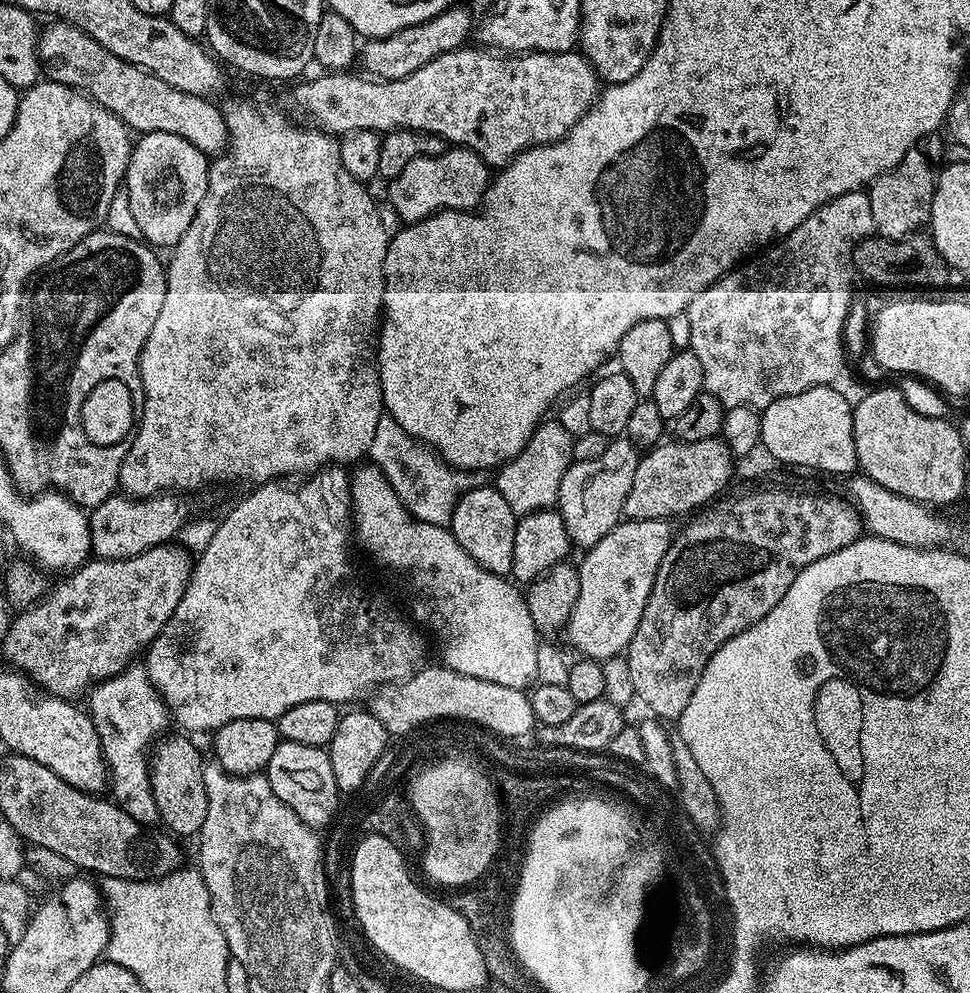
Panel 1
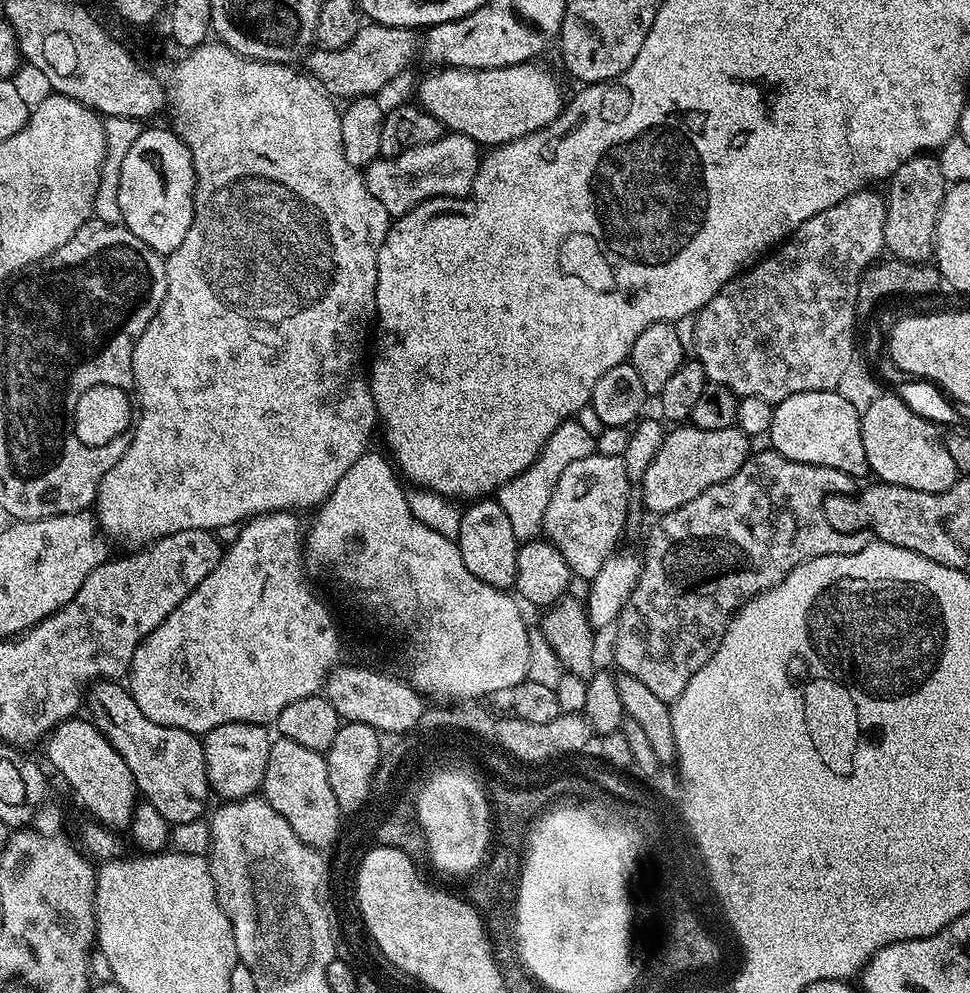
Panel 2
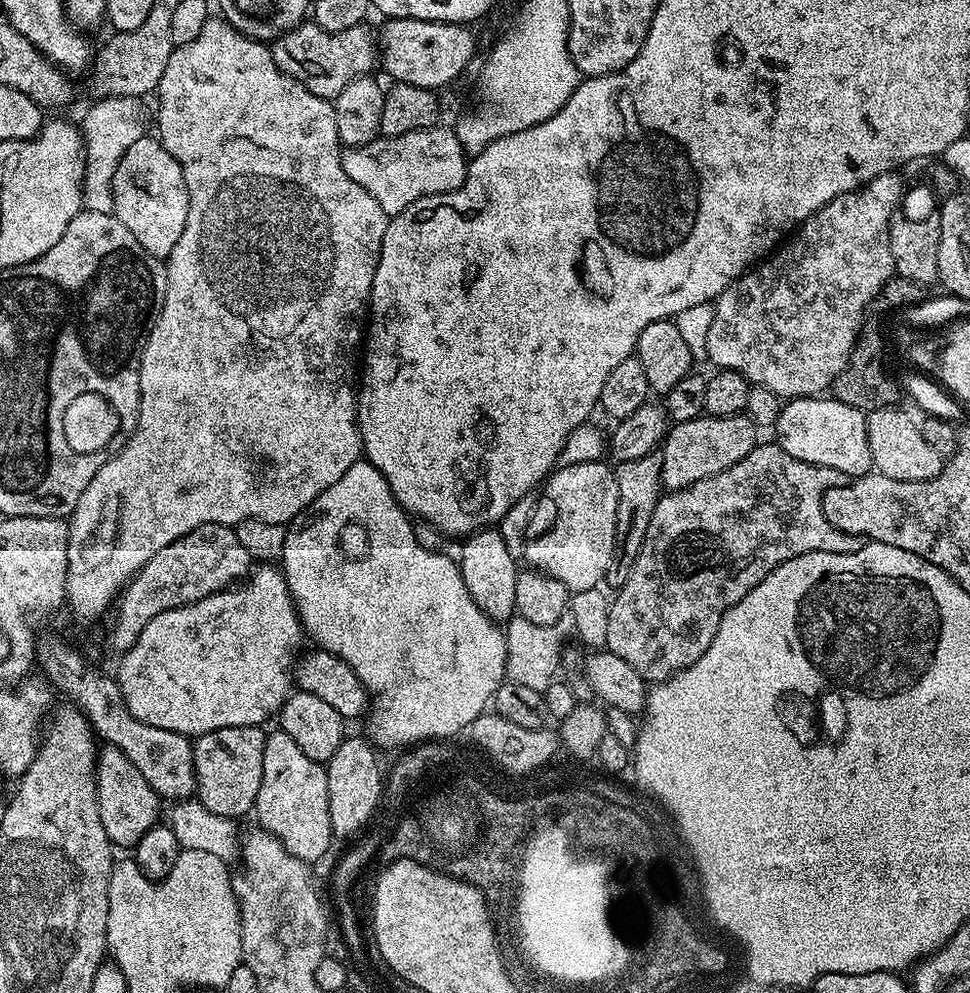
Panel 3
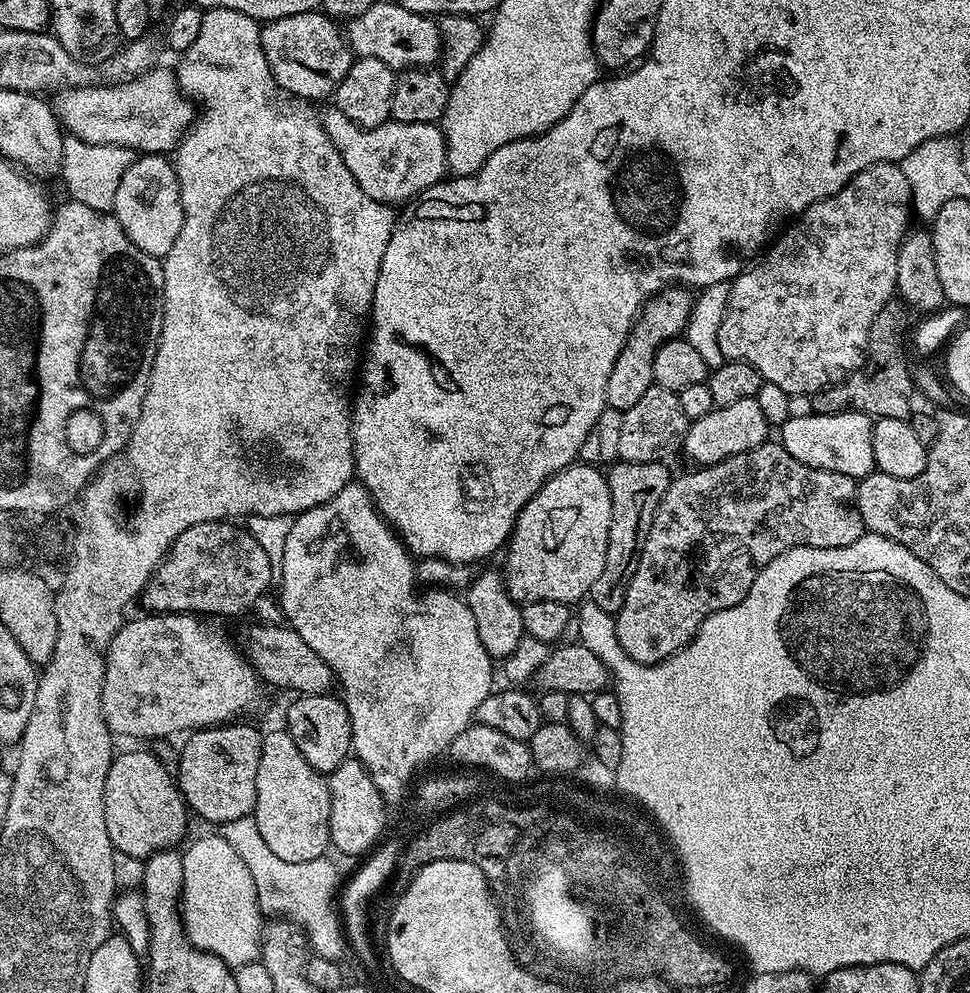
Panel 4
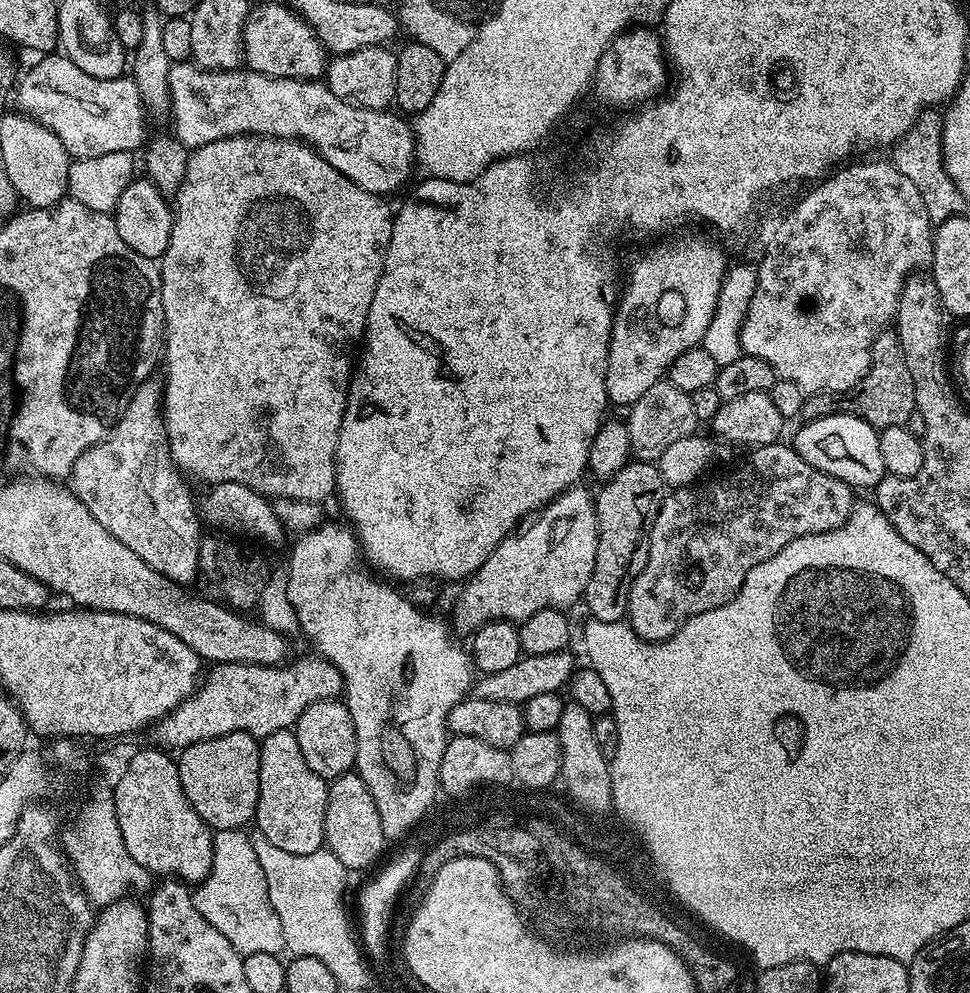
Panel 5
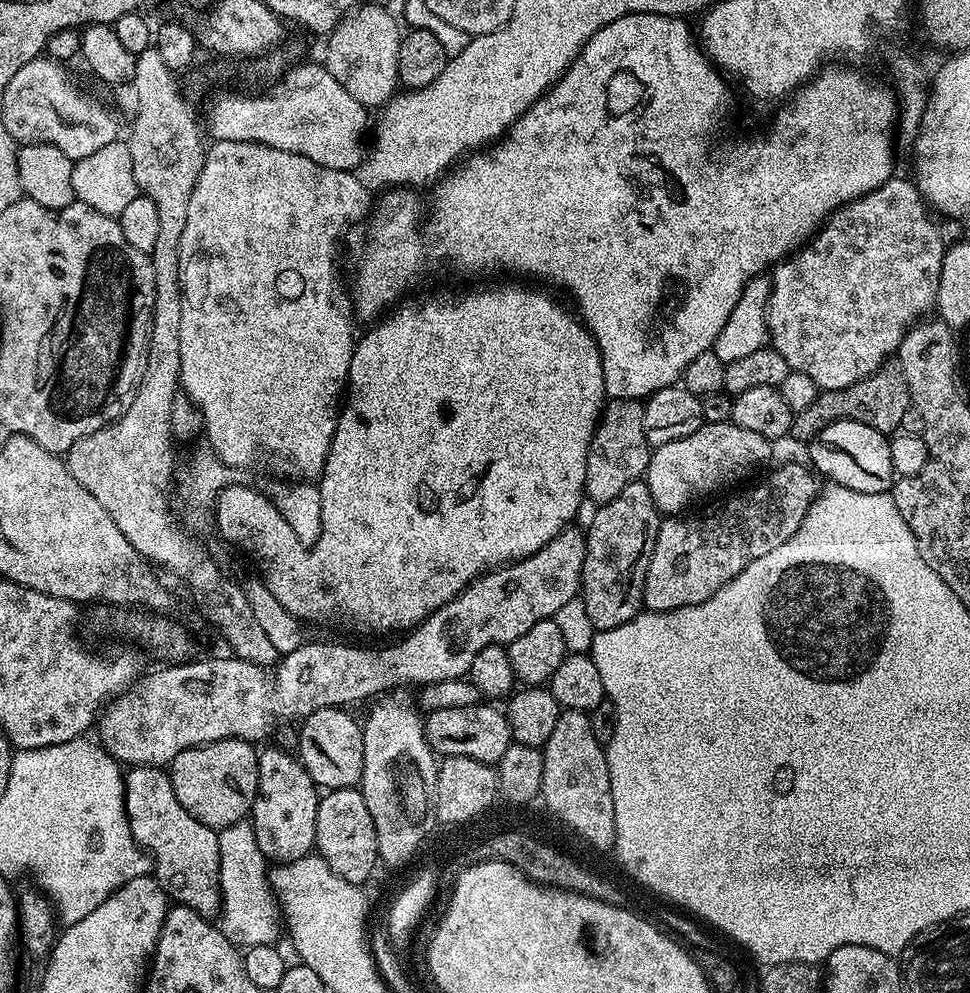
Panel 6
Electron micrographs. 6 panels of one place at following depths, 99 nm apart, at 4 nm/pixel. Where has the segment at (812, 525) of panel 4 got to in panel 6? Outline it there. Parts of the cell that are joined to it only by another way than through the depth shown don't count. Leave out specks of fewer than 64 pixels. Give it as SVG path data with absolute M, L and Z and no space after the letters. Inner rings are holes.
M784 464L776 468L765 480L757 482L753 488L732 496L721 508L708 512L705 516L693 514L672 514L661 519L658 538L654 542L654 554L650 554L650 566L646 566L646 582L644 583L644 608L650 612L669 612L682 606L694 606L698 602L706 602L730 578L742 574L750 562L758 562L770 554L770 550L778 550L782 542L786 542L802 526L802 518L811 510L818 495L818 476L811 467L803 468L800 464Z

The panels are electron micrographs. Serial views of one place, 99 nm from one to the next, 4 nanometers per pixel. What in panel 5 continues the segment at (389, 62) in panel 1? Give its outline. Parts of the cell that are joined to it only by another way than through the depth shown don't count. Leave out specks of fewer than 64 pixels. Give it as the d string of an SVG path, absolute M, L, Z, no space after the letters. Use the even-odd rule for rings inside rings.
M287 3L260 4L251 9L244 23L243 63L267 76L314 80L326 72L326 49L316 31Z

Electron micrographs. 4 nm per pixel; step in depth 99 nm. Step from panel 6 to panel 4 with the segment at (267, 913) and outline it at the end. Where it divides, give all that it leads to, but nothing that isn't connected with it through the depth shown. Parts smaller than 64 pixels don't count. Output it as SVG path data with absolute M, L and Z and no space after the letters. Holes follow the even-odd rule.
M213 834L213 836L200 836L188 849L183 849L184 858L184 894L182 897L182 919L184 921L184 932L188 940L195 948L201 948L203 952L214 954L222 958L229 968L235 970L246 962L260 960L260 946L264 939L266 927L265 917L258 898L254 878L246 866L246 862L226 842L224 836Z

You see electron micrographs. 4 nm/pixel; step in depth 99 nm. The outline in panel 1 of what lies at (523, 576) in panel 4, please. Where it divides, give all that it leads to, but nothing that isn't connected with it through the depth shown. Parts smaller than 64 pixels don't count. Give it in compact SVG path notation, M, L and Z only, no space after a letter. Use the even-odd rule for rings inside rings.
M612 438L598 458L576 460L562 475L558 511L577 549L594 547L620 523L626 494L630 494L630 486L634 486L634 470L638 470L641 455L641 449L631 440Z

